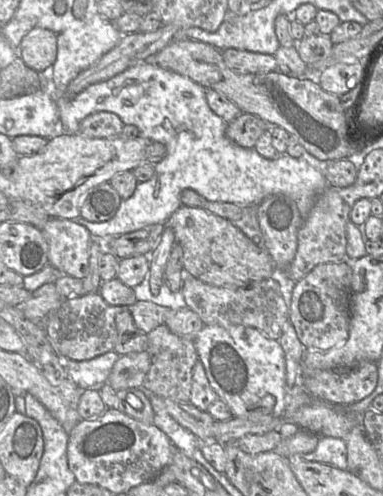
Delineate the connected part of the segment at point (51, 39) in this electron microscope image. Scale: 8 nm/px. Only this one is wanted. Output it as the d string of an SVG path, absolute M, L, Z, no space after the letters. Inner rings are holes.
M45 28L31 29L21 40L18 56L39 74L47 74L57 57L57 36Z

